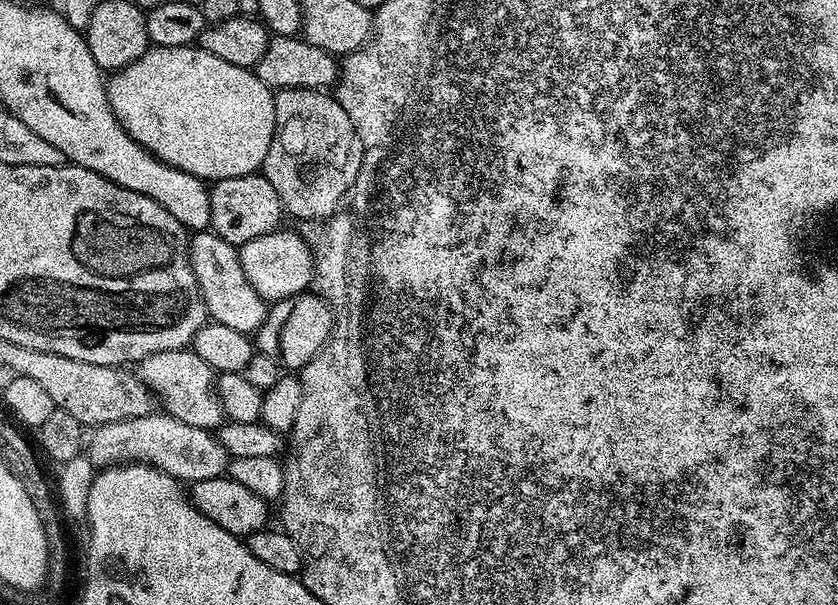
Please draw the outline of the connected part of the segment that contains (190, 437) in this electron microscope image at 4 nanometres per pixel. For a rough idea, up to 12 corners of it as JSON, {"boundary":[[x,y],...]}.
{"boundary":[[167,414],[99,425],[97,469],[146,464],[181,482],[225,475],[209,429]]}

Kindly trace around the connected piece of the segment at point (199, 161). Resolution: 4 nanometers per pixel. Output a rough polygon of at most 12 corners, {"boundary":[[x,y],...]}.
{"boundary":[[198,46],[107,77],[124,132],[205,182],[261,171],[274,92]]}

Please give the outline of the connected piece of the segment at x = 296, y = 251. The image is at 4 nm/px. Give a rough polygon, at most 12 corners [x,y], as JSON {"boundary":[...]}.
{"boundary":[[299,231],[267,232],[238,248],[266,302],[312,284],[312,250]]}

